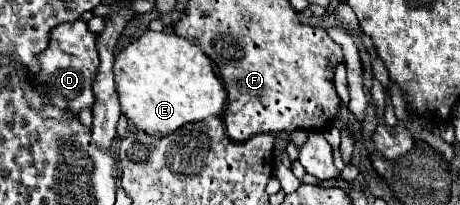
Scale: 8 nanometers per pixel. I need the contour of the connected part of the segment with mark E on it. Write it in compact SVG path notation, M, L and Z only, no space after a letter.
M145 32L139 40L123 48L113 64L121 112L141 132L171 134L187 122L205 120L225 110L227 92L211 68L211 60L193 44L177 34Z

